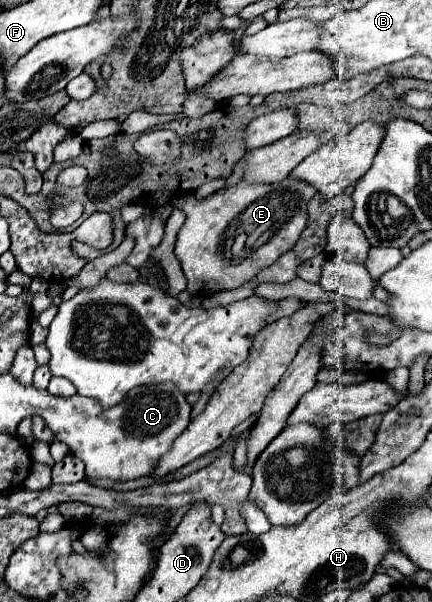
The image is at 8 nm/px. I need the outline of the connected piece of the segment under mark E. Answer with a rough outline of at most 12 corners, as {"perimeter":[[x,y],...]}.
{"perimeter":[[242,179],[200,201],[174,253],[194,295],[296,245],[314,185]]}

